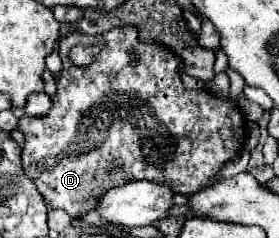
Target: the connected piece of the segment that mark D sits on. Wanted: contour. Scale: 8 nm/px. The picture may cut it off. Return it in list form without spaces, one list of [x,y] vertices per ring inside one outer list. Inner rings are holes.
[[[134,25],[110,29],[102,35],[84,35],[80,31],[68,33],[68,37],[58,43],[62,71],[54,75],[58,89],[52,97],[50,111],[38,117],[24,115],[18,121],[18,131],[26,137],[22,147],[24,173],[34,181],[48,207],[64,209],[72,219],[80,219],[82,215],[96,211],[96,201],[100,201],[104,189],[112,189],[112,185],[124,185],[128,181],[148,179],[170,185],[178,193],[196,193],[198,189],[210,185],[220,167],[228,159],[236,157],[244,145],[246,123],[238,105],[206,91],[184,89],[178,73],[180,57],[164,45],[142,43],[136,37],[138,29]],[[80,43],[104,43],[98,59],[86,69],[76,67],[68,59],[70,49]],[[132,51],[138,51],[138,65],[132,65],[130,61]]]

